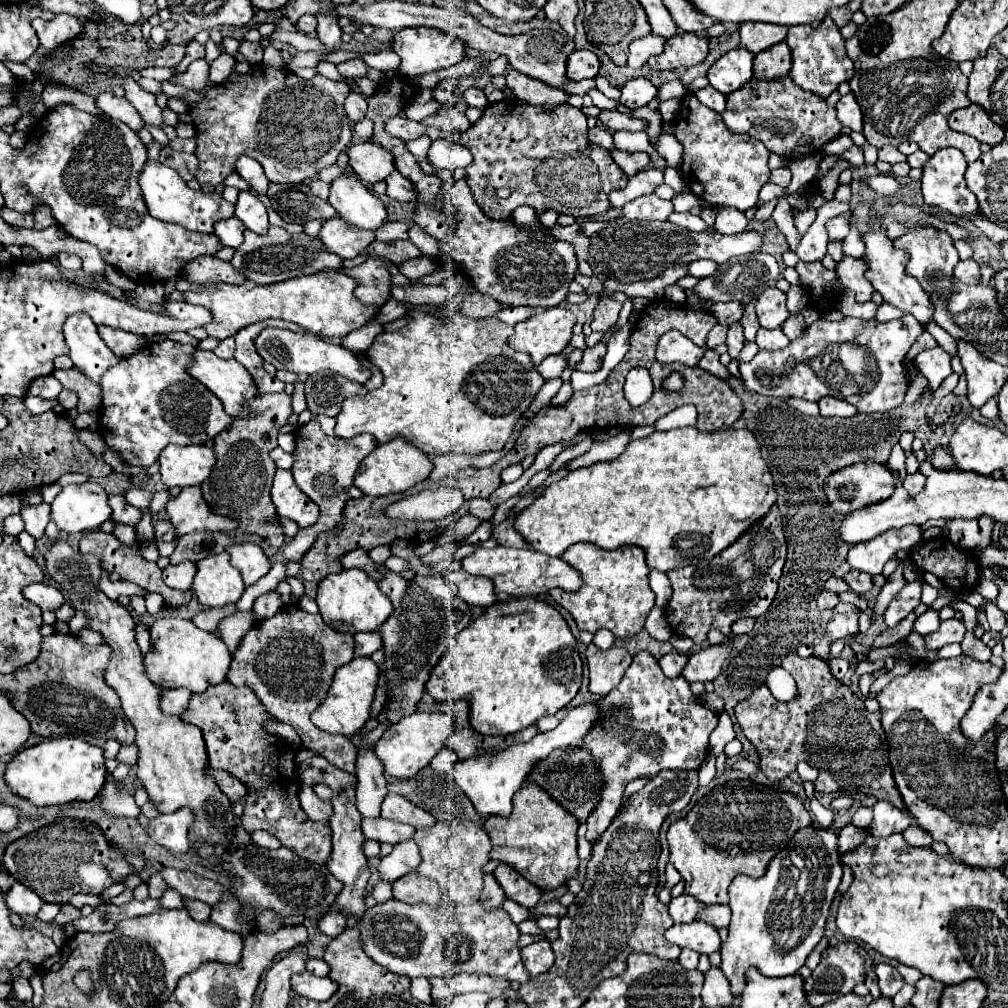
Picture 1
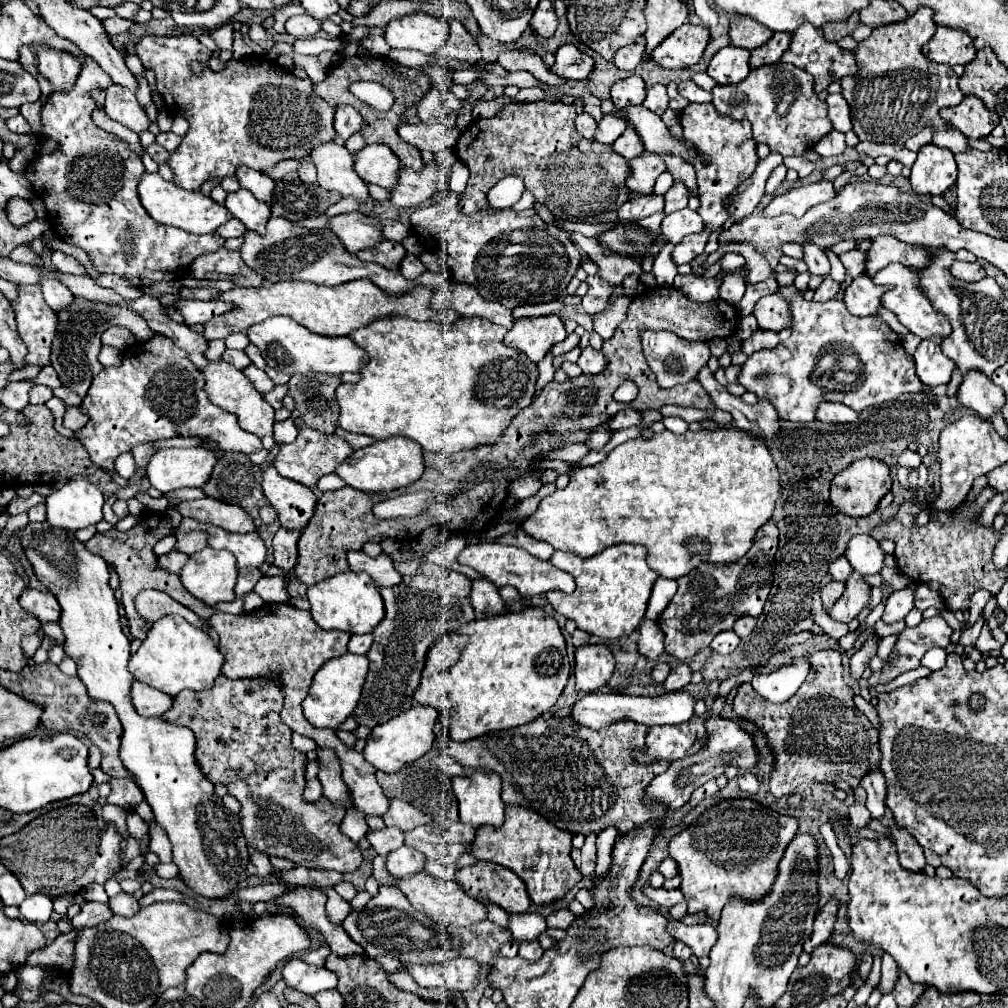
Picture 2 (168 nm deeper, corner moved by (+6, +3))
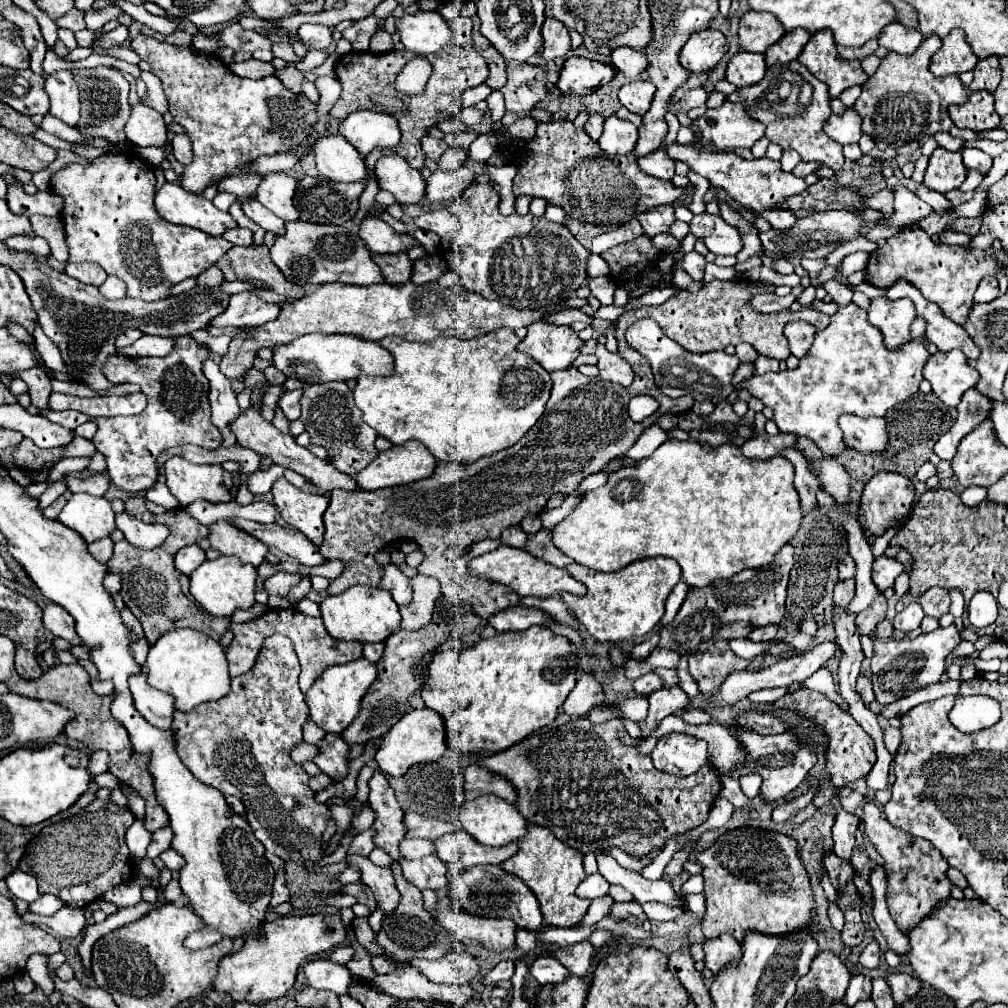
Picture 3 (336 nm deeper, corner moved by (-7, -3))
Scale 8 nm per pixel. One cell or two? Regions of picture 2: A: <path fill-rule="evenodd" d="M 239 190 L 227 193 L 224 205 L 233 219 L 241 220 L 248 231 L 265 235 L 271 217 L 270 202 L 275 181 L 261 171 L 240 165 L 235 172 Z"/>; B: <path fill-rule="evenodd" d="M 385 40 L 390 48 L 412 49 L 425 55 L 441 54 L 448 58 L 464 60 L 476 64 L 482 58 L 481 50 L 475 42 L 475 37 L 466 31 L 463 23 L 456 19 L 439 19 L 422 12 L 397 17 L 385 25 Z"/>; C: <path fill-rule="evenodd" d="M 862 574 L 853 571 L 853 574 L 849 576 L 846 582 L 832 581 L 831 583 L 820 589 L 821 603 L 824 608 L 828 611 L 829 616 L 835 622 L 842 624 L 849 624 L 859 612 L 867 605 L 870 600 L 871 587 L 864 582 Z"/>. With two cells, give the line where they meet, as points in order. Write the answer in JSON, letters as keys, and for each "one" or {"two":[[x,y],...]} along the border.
{"A":{"two":[[240,187],[244,187],[258,199],[269,204]]},"B":{"two":[[446,20],[448,37],[445,41],[444,50]]},"C":{"two":[[845,582],[844,591],[828,611]]}}

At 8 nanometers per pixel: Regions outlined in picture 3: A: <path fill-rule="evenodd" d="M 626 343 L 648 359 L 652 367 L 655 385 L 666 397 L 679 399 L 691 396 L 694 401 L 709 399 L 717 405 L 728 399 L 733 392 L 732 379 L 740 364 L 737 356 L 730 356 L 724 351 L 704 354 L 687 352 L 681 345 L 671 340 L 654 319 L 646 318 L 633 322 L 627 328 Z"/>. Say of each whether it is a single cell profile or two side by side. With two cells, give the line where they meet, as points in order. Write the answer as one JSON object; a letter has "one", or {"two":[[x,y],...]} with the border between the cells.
{"A":"one"}

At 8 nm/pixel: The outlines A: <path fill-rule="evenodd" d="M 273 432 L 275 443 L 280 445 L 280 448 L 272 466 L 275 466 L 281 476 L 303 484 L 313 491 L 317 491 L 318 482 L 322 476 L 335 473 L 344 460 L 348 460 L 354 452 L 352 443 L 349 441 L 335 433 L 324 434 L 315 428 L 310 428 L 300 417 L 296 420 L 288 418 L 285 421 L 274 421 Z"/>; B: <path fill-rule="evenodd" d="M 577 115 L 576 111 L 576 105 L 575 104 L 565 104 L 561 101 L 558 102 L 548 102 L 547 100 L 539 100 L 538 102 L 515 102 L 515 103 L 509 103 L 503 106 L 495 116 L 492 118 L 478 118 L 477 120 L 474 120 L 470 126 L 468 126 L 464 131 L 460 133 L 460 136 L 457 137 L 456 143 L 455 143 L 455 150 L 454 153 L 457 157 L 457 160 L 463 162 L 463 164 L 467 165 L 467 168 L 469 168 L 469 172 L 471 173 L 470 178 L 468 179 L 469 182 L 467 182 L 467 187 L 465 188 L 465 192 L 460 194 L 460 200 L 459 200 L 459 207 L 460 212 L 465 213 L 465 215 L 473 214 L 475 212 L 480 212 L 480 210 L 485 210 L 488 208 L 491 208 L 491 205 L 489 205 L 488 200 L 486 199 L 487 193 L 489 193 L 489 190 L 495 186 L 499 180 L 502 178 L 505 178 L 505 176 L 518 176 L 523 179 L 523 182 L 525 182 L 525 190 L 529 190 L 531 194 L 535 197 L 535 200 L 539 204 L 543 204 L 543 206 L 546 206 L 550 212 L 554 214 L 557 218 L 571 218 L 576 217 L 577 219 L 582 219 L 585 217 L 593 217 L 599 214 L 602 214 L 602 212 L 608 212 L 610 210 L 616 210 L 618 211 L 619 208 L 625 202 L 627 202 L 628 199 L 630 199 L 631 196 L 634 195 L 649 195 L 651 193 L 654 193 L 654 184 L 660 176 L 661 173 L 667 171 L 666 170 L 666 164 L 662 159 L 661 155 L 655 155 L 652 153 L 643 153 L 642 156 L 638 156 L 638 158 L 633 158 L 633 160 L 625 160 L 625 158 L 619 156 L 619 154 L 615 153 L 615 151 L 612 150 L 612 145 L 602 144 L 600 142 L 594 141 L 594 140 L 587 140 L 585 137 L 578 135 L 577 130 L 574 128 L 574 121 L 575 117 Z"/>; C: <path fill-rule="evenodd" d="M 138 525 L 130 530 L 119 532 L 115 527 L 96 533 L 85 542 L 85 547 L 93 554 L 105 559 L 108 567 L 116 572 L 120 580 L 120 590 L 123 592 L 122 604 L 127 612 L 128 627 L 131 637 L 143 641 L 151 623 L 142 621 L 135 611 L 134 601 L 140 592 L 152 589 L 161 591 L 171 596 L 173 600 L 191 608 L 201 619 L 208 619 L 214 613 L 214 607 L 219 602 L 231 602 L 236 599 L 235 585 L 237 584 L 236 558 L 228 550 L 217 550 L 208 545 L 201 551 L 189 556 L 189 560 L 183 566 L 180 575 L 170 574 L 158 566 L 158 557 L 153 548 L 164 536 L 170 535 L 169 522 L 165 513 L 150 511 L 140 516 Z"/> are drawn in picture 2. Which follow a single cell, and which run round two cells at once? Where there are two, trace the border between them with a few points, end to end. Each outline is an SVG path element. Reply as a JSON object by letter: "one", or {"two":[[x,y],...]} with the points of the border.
{"A":{"two":[[294,420],[298,431],[295,439],[280,446]]},"B":{"two":[[628,161],[628,172],[624,179],[624,186],[631,195]]},"C":{"two":[[179,575],[178,577],[182,585],[191,594],[213,607]]}}

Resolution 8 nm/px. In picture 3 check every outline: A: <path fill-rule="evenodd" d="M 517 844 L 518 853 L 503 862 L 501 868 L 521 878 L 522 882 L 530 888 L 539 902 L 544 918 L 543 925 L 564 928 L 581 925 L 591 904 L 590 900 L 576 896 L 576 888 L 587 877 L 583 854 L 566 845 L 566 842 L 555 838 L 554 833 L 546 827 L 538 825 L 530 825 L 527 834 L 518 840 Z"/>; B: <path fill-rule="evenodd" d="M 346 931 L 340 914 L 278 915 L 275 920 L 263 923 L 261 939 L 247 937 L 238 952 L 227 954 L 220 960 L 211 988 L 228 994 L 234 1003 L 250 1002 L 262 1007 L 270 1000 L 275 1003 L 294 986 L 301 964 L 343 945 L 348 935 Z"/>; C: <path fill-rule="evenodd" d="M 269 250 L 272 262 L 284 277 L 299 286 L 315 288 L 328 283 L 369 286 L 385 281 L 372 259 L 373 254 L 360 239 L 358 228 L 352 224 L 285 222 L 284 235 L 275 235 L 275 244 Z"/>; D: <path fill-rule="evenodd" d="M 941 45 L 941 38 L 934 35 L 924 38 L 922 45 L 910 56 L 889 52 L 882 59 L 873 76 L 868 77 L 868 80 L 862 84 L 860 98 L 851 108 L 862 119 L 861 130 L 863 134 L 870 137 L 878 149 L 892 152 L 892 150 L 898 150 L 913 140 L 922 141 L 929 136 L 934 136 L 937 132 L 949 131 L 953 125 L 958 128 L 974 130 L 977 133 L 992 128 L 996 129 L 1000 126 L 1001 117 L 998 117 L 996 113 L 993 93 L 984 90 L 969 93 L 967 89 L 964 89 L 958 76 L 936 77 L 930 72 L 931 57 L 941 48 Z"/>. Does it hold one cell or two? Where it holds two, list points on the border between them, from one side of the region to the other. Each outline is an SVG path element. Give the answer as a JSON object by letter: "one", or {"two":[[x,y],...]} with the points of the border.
{"A":"one","B":"one","C":"one","D":{"two":[[969,93],[965,101],[951,104],[947,108],[947,114],[953,124]]}}

